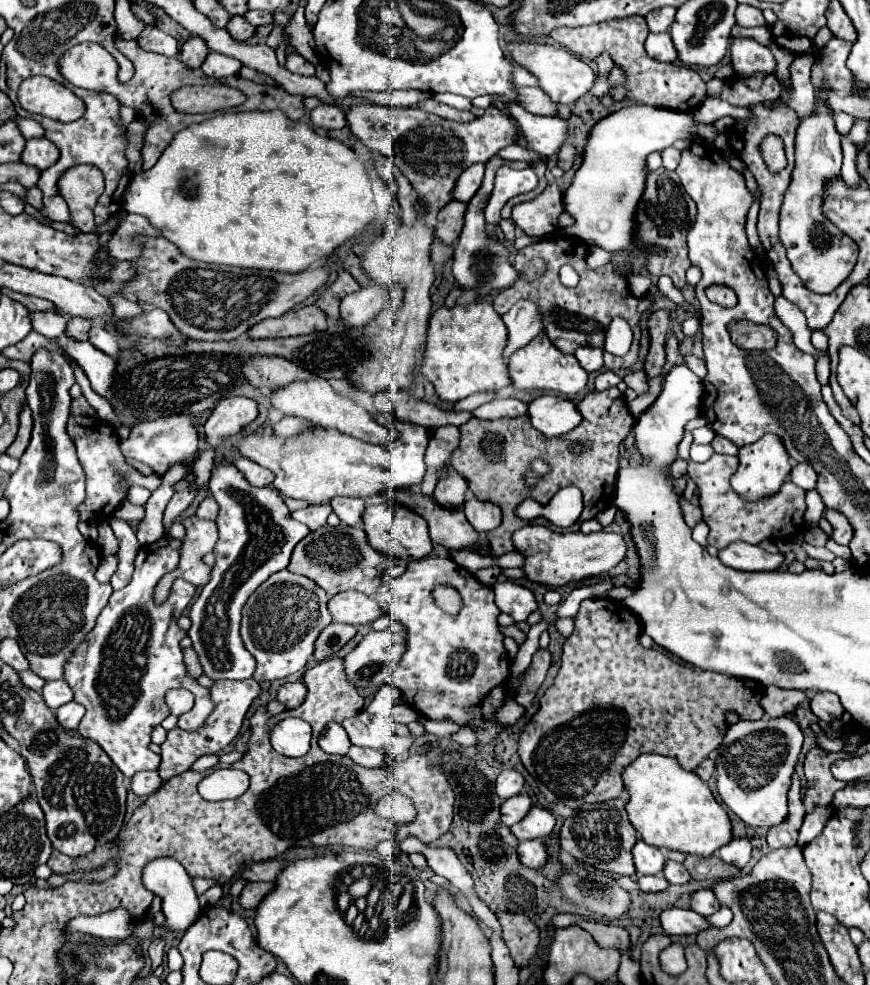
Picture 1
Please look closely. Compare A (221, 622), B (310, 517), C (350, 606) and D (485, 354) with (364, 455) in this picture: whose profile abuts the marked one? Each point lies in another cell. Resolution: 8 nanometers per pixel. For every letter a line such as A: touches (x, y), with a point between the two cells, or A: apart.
A: touches (277, 491)
B: touches (318, 503)
C: apart
D: apart

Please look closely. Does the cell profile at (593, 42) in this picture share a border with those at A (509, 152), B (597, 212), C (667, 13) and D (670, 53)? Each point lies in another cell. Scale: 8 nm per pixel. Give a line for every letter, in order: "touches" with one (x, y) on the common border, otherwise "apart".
A: apart
B: touches (661, 106)
C: touches (647, 24)
D: touches (652, 56)

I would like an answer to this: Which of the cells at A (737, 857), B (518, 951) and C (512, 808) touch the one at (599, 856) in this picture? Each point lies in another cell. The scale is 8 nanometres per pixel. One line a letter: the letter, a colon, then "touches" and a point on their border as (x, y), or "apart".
A: apart
B: apart
C: apart

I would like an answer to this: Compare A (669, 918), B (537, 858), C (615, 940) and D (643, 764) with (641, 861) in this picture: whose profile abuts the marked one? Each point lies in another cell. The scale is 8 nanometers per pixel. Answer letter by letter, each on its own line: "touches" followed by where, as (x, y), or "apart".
A: apart
B: apart
C: apart
D: touches (650, 844)

